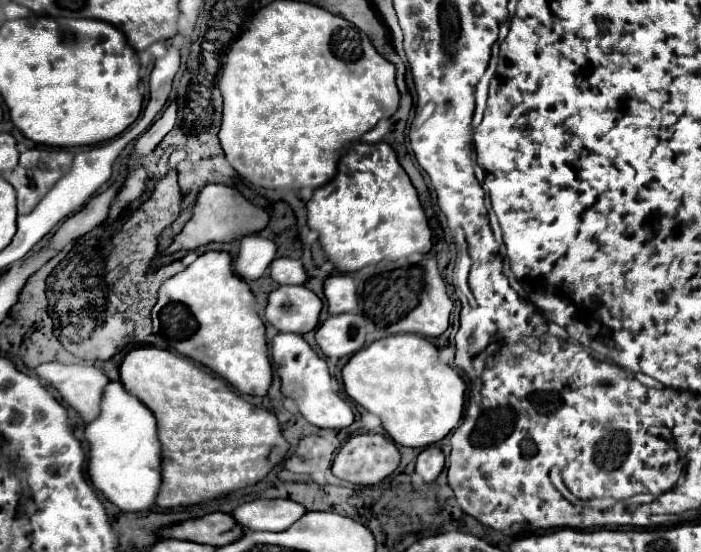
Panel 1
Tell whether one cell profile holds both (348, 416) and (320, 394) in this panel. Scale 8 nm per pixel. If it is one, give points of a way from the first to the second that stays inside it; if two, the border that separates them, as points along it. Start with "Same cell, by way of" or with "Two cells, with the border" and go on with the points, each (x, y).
Same cell, by way of (335, 401)

